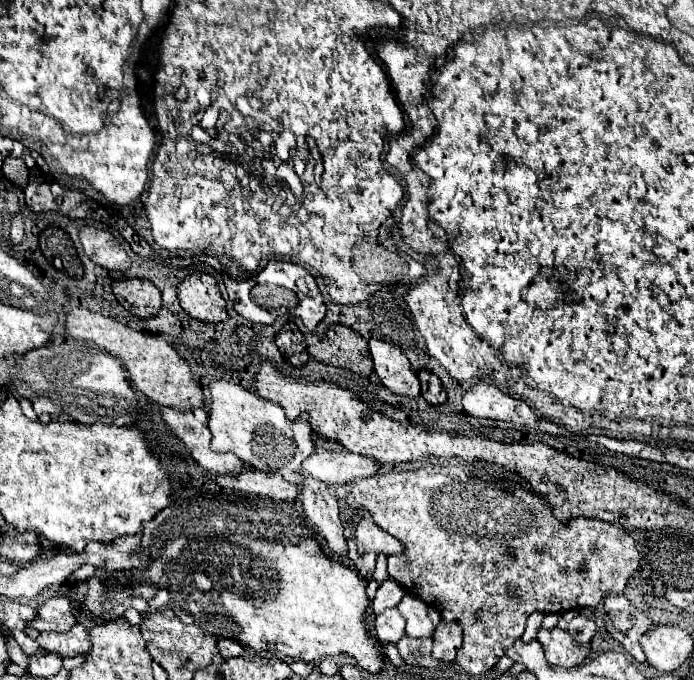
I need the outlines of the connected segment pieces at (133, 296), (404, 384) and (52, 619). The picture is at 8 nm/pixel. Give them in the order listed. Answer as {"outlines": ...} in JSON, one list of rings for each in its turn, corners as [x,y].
{"outlines":[[[[145,278],[115,280],[113,294],[121,306],[129,308],[139,318],[157,316],[161,310],[161,292],[153,282]]],[[[369,340],[369,354],[373,358],[373,366],[385,388],[399,396],[415,398],[421,392],[419,378],[413,374],[409,358],[393,344],[383,340]]],[[[51,598],[47,600],[41,610],[37,620],[33,620],[35,630],[55,630],[55,632],[69,632],[71,626],[75,624],[75,614],[71,610],[71,600],[69,598]]]]}

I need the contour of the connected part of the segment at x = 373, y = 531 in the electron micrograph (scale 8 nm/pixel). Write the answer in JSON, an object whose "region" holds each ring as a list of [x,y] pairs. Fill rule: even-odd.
{"region":[[[363,516],[357,524],[357,532],[355,532],[355,542],[357,542],[357,550],[359,554],[365,552],[385,552],[385,554],[401,554],[403,546],[397,538],[391,538],[385,530],[381,530],[371,516]]]}

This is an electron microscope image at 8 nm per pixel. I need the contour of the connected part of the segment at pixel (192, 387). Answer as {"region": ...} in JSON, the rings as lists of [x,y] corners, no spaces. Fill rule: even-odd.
{"region":[[[83,308],[71,310],[67,314],[65,328],[75,340],[91,342],[91,344],[107,350],[111,356],[119,358],[129,372],[131,382],[149,400],[153,400],[161,406],[173,408],[173,410],[181,410],[181,412],[205,406],[203,386],[199,384],[193,370],[189,368],[185,358],[179,356],[179,352],[167,340],[159,338],[157,334],[143,334],[143,332],[137,334],[137,330],[127,328],[127,324],[121,324],[119,320],[99,316],[89,310],[83,310]],[[127,332],[131,332],[131,334],[127,334]]]}

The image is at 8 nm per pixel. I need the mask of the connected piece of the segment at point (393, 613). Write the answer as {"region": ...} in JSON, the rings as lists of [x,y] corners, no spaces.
{"region":[[[389,608],[375,618],[375,632],[383,644],[397,644],[405,634],[405,619],[397,608]]]}

